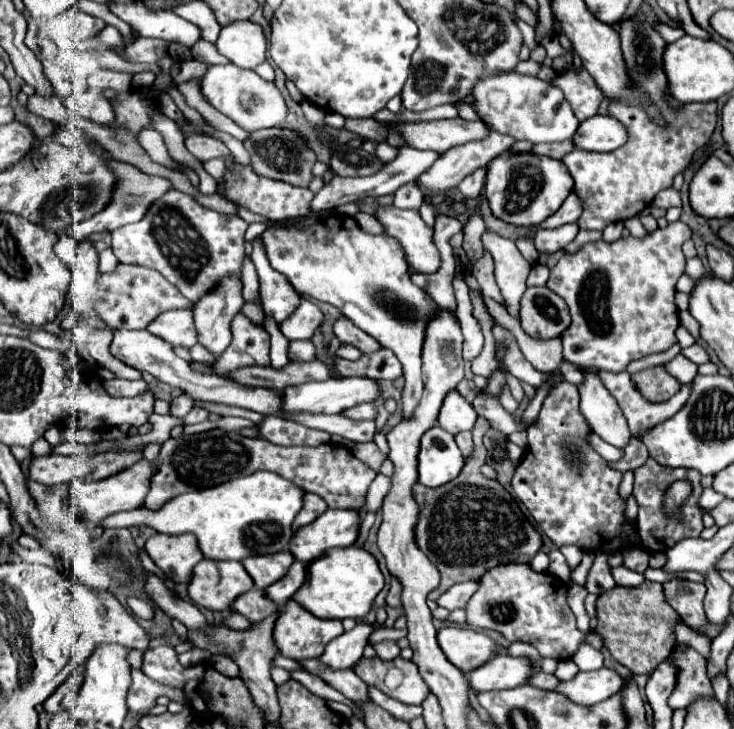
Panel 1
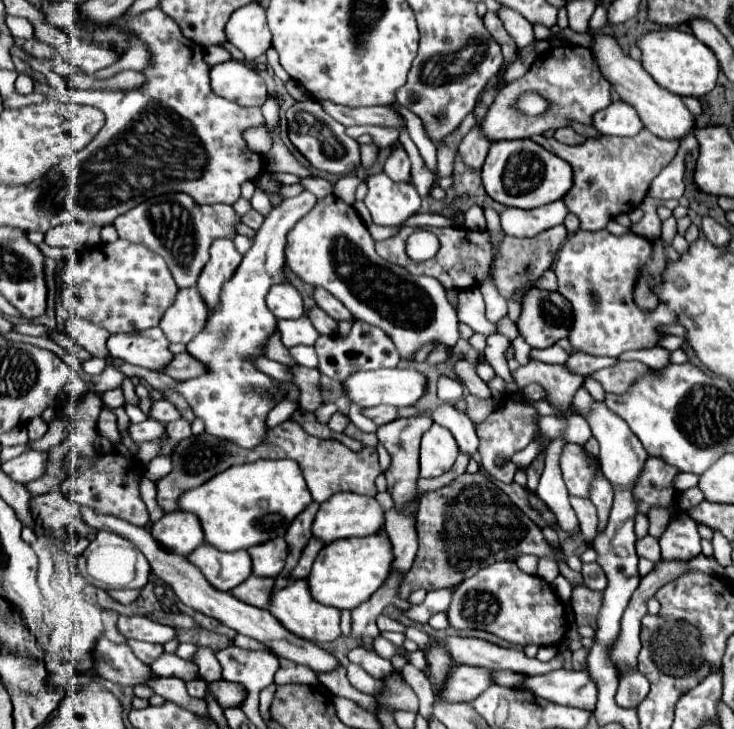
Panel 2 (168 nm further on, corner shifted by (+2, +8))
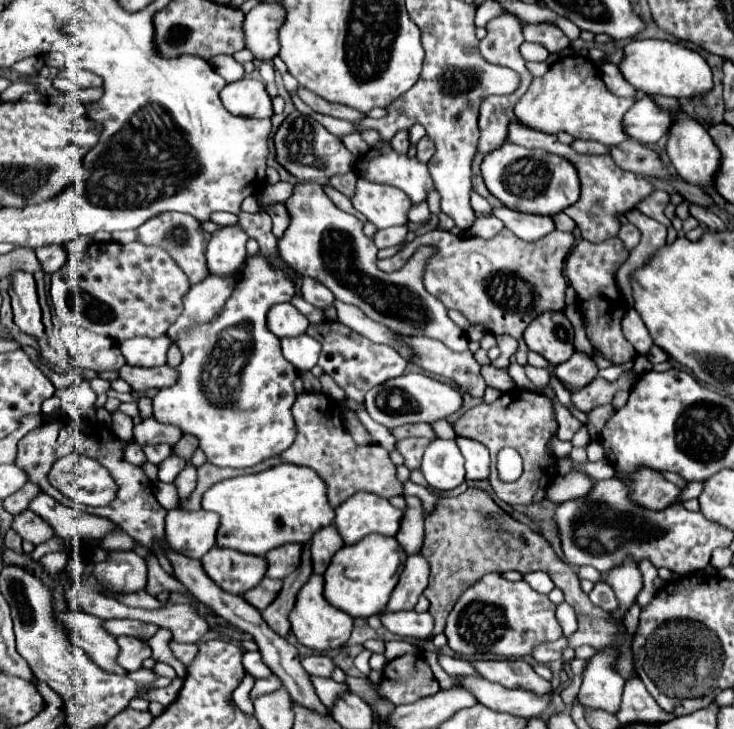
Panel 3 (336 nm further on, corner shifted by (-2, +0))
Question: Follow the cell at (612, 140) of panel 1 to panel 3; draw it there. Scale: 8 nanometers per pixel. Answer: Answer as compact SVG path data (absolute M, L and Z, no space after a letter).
M649 96L637 100L623 118L625 132L641 144L653 144L663 138L673 124L673 114L661 110Z

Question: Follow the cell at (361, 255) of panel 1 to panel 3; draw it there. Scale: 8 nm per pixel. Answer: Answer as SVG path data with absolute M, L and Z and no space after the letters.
M295 182L293 194L285 200L285 208L291 222L279 240L279 254L297 274L319 280L335 298L359 306L371 320L385 324L397 334L429 336L441 340L453 352L467 350L469 342L465 332L451 322L443 304L423 288L423 264L431 256L431 248L419 248L407 262L407 268L387 274L377 268L377 246L365 236L363 222L339 210L321 184Z

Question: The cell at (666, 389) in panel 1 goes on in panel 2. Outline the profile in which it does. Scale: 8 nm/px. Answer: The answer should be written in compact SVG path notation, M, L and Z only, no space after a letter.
M617 362L611 368L603 368L603 370L593 372L593 378L597 378L601 382L605 392L623 394L643 374L649 374L649 366L643 362Z

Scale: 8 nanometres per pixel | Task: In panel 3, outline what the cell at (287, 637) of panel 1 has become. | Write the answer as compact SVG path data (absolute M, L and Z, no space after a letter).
M315 572L311 574L309 582L299 590L297 602L295 602L295 608L291 610L289 620L291 620L291 630L297 638L297 642L307 646L307 648L319 650L319 652L343 646L349 640L351 630L353 630L353 618L347 612L331 606L325 600L325 596L323 596L323 576L315 574Z

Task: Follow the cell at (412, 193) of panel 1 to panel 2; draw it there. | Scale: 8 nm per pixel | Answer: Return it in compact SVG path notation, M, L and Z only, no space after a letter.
M393 148L391 156L385 162L385 172L395 182L409 182L411 180L409 158L407 158L407 152L403 148Z

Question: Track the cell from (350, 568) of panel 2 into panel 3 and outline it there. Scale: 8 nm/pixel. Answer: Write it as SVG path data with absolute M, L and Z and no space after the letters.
M365 536L363 540L343 546L325 572L325 598L343 612L361 618L375 616L385 610L393 588L399 582L407 554L391 536Z

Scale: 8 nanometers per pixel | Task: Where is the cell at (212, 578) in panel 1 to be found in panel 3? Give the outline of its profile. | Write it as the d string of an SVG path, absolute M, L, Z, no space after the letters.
M211 548L203 558L201 558L201 564L203 564L203 570L207 572L207 576L217 584L221 586L223 590L231 592L231 594L245 594L249 588L255 588L265 572L267 572L267 562L265 558L261 556L255 556L255 554L243 554L243 552L237 552L237 550L229 550L229 548Z

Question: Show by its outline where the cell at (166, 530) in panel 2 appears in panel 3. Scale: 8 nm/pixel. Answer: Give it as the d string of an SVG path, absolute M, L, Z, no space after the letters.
M171 510L165 518L165 536L173 550L201 558L215 546L219 514L207 510Z

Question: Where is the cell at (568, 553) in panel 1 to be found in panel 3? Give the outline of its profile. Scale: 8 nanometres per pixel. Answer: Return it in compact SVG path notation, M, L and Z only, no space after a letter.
M557 402L557 408L555 408L555 414L557 414L557 422L559 422L557 438L559 440L571 440L575 432L581 428L582 423L563 404L559 404L559 402Z

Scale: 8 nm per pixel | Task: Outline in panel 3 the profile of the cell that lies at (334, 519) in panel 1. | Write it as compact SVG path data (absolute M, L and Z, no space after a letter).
M357 492L335 508L333 524L341 532L345 544L355 544L367 534L395 536L403 520L403 510L395 508L387 498Z

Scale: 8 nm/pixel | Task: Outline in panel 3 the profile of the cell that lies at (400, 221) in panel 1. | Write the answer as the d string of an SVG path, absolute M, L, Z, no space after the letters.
M369 180L357 182L351 204L377 228L405 226L407 210L411 208L411 204L407 204L407 196L403 196L397 188L387 188Z

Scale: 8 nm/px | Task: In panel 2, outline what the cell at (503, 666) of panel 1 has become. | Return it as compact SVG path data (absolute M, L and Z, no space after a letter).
M457 666L451 672L443 696L451 702L471 702L493 684L493 670L477 666Z

